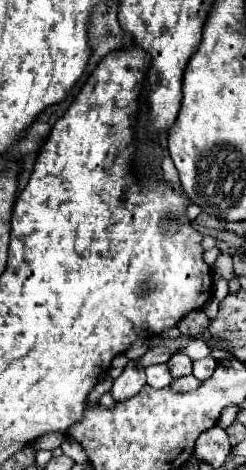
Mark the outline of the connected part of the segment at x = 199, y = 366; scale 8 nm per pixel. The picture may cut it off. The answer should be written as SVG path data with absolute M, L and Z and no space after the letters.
M205 357L205 359L199 359L199 361L193 361L193 375L199 381L205 381L205 379L211 377L215 367L217 367L217 361L213 357Z

